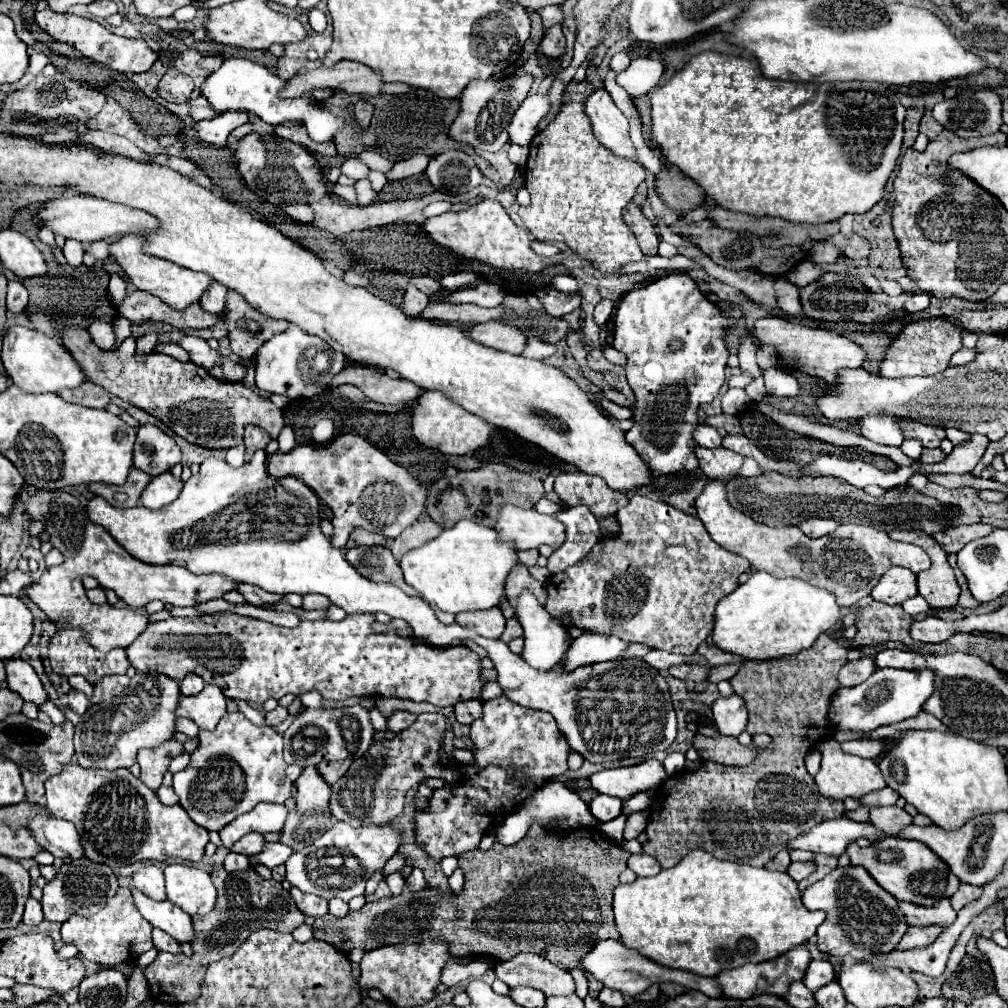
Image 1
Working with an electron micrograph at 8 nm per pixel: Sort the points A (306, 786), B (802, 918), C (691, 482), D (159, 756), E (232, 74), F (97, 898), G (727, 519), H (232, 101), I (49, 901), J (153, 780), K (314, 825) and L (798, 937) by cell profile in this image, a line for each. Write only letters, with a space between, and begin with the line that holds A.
A K
B L
C
D J
E H
F I
G

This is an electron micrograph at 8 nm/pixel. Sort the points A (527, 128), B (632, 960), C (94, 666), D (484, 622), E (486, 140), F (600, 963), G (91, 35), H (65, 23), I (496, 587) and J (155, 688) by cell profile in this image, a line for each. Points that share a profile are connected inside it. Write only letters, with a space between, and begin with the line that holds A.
A
B F
C
D
E
G H
I
J

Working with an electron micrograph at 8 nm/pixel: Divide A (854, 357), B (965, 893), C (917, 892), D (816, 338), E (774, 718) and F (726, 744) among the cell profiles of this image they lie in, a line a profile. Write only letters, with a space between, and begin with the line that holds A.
A D
B
C
E
F

